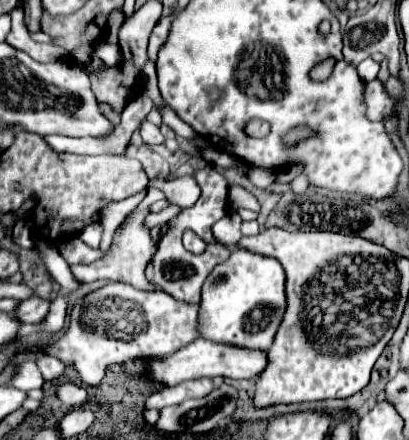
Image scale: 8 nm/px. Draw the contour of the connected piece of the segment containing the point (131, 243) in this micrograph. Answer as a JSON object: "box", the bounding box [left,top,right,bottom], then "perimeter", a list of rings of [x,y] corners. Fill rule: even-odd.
{"box":[69,189,163,291],"perimeter":[[[149,189],[147,197],[125,217],[125,223],[115,229],[115,235],[113,235],[113,241],[111,241],[111,247],[107,249],[107,253],[99,261],[93,261],[89,265],[71,265],[69,269],[71,269],[73,277],[77,281],[81,281],[81,283],[97,281],[97,279],[107,279],[107,281],[129,283],[129,285],[133,285],[137,289],[143,289],[143,291],[159,291],[159,287],[155,287],[153,283],[149,283],[145,279],[145,267],[151,261],[151,257],[155,255],[157,245],[153,243],[151,233],[149,233],[149,229],[143,223],[147,213],[149,213],[151,203],[157,201],[157,199],[163,199],[163,193],[159,193],[157,189]]]}

